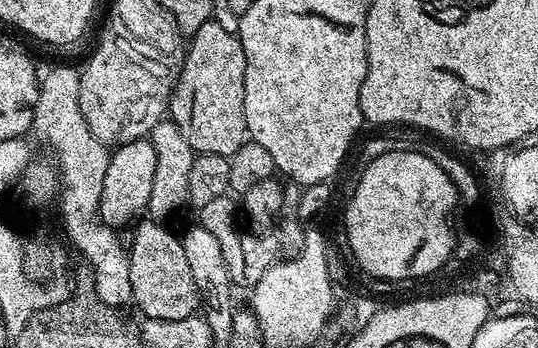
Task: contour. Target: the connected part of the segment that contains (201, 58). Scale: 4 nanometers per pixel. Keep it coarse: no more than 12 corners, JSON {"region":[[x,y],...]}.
{"region":[[210,20],[190,36],[170,118],[199,154],[248,138],[246,52]]}

